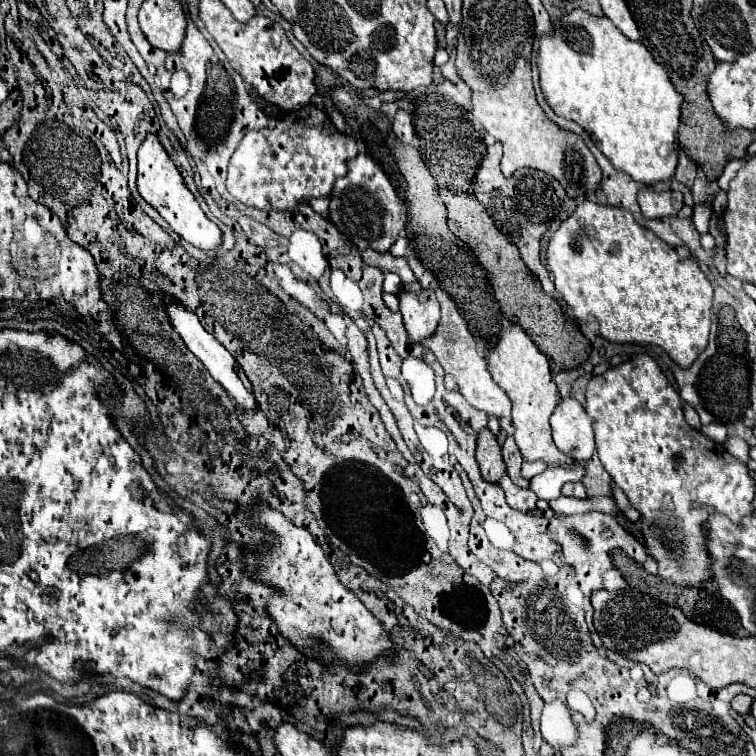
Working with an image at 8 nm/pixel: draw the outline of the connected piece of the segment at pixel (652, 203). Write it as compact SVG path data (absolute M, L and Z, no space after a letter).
M642 188L638 192L638 204L646 218L664 218L664 216L676 216L678 210L684 206L684 200L680 192L672 190L656 192L652 188Z

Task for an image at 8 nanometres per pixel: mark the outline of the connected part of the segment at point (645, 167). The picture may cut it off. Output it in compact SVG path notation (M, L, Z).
M580 8L560 16L550 34L540 36L538 50L540 88L548 106L562 118L576 122L588 134L596 136L596 146L614 164L644 184L662 182L674 176L678 164L678 124L682 96L674 92L664 68L652 58L642 40L630 40L614 30L604 16L592 16Z

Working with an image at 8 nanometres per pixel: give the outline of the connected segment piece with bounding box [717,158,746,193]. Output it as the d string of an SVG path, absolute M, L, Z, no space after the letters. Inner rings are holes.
M745 158L731 160L724 168L722 176L717 180L718 187L728 192L729 189L729 182L734 178L734 176L737 174L738 170L744 166L744 162L746 162Z

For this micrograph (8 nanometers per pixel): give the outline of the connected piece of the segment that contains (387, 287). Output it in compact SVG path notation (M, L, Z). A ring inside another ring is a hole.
M386 274L384 278L384 292L390 292L390 294L398 294L402 290L402 282L396 274Z

